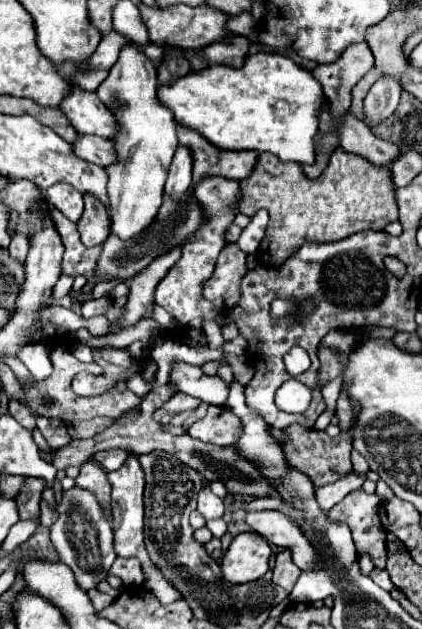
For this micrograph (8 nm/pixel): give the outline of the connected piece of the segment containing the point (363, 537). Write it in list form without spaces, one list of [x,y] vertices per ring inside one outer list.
[[[357,490],[343,498],[343,502],[335,504],[329,514],[333,520],[341,520],[351,528],[359,554],[369,552],[373,564],[385,568],[385,530],[379,526],[379,498],[375,494]]]

